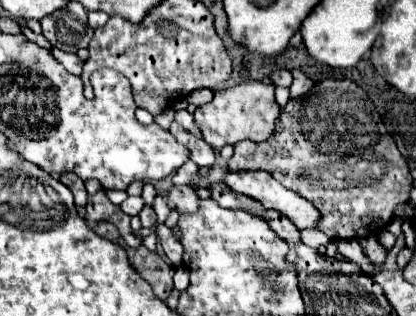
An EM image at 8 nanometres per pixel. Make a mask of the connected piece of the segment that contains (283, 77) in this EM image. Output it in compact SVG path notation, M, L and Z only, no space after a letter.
M274 70L270 74L270 80L274 86L286 86L288 88L292 84L292 74L290 74L290 70Z

